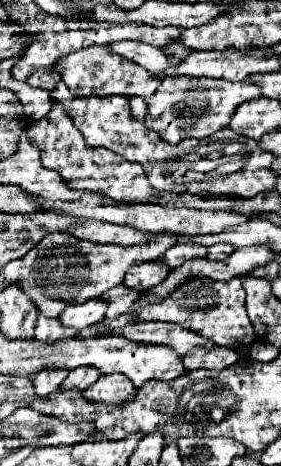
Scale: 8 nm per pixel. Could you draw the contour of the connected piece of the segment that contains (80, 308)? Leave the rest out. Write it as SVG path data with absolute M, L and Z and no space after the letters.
M93 297L85 303L69 305L69 309L65 309L61 313L61 321L65 321L65 325L69 325L69 327L83 329L83 327L89 327L89 325L101 321L105 317L107 307L109 307L109 301L105 301L103 297Z

